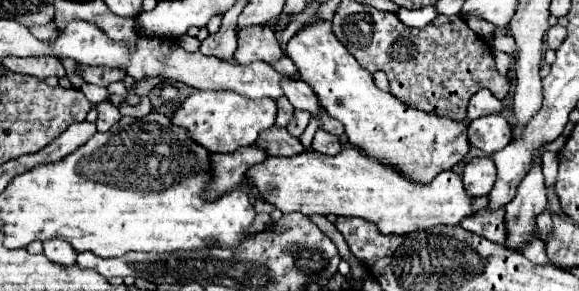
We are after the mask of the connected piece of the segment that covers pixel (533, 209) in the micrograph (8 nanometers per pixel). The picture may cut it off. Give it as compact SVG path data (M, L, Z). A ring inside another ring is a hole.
M535 162L531 172L519 184L517 196L505 206L505 228L507 228L507 248L515 250L515 246L523 246L527 242L527 234L535 234L537 222L535 218L543 214L547 204L547 190L543 184L541 166Z

